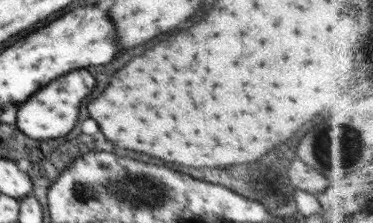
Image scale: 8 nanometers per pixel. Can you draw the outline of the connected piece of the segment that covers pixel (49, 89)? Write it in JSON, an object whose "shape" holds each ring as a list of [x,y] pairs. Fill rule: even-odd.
{"shape":[[[86,69],[72,71],[64,77],[53,79],[50,85],[42,87],[18,107],[18,129],[32,139],[58,139],[68,135],[78,123],[78,107],[82,105],[82,99],[94,89],[94,85],[96,81]]]}

